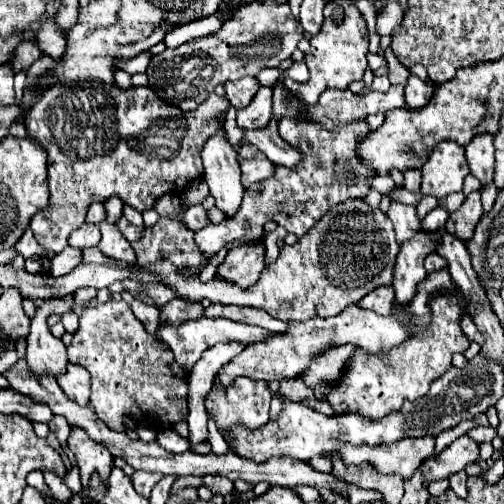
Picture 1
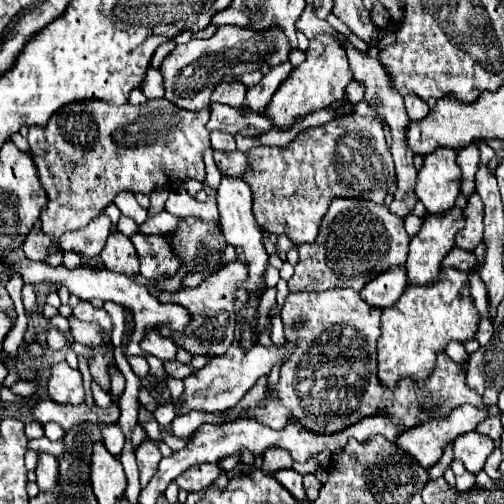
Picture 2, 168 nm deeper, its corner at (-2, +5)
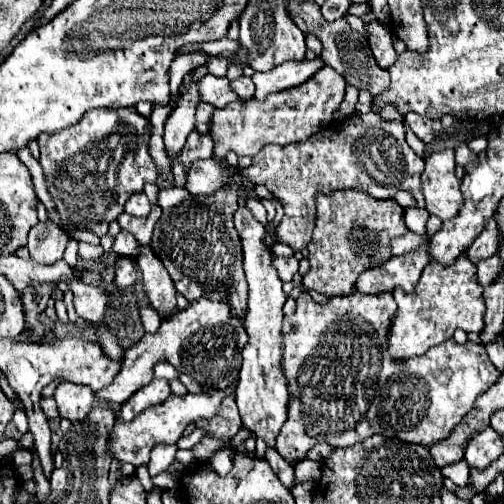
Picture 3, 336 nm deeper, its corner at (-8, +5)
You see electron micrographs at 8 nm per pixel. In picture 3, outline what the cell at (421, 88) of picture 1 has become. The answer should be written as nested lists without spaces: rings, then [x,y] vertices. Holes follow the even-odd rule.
[[[408,112],[406,114],[406,124],[412,128],[412,132],[424,140],[426,144],[432,142],[436,138],[436,134],[442,130],[442,124],[440,120],[434,120],[434,118],[428,118],[428,116],[420,116],[416,112]]]

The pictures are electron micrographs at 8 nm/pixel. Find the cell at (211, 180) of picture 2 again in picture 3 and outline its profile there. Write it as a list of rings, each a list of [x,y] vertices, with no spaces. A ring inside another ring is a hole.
[[[322,66],[308,82],[288,88],[284,92],[270,94],[266,100],[236,100],[222,110],[216,110],[212,118],[212,138],[214,138],[213,154],[216,158],[225,158],[230,150],[236,154],[254,156],[268,142],[288,144],[288,142],[304,142],[308,136],[322,130],[332,120],[332,114],[338,110],[344,100],[346,80],[330,66]]]

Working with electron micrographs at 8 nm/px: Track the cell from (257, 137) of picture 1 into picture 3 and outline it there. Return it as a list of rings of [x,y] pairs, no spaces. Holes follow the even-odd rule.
[[[200,102],[198,110],[196,110],[196,130],[200,130],[200,134],[210,132],[210,122],[212,122],[214,112],[216,112],[214,106],[210,106],[206,102]]]

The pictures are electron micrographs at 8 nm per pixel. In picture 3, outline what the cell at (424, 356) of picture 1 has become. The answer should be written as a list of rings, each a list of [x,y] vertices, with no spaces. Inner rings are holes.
[[[460,254],[460,258],[456,258],[448,270],[444,270],[444,266],[436,266],[436,262],[430,262],[412,294],[404,294],[402,290],[394,290],[392,294],[398,310],[388,336],[388,352],[396,360],[424,354],[428,348],[450,340],[458,328],[464,332],[484,330],[486,306],[482,298],[482,286],[476,278],[476,266],[466,258],[466,254]]]

